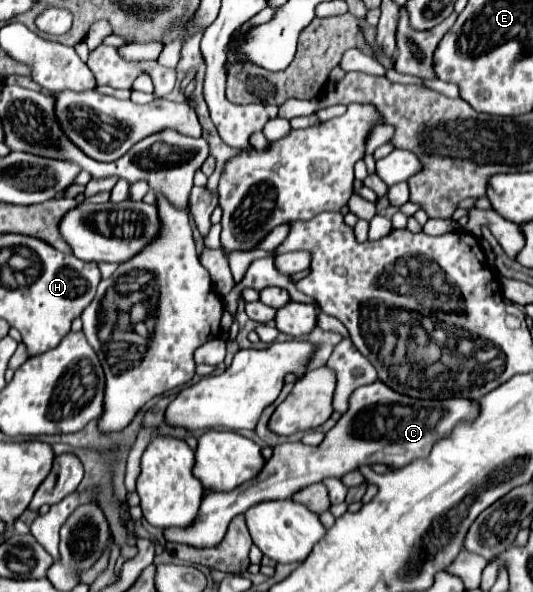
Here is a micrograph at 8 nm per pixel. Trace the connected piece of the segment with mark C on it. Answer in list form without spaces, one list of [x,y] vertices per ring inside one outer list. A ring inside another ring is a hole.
[[[379,380],[369,386],[361,386],[351,394],[349,410],[327,432],[325,440],[319,446],[307,446],[303,442],[287,442],[275,446],[273,456],[265,462],[257,478],[243,482],[241,486],[237,486],[237,490],[231,492],[211,492],[207,498],[203,498],[201,512],[197,514],[197,522],[193,526],[187,526],[185,530],[163,530],[163,538],[197,548],[217,546],[223,540],[229,522],[249,506],[265,500],[291,498],[297,490],[309,484],[321,482],[327,476],[341,478],[343,474],[357,470],[359,466],[371,466],[379,462],[401,468],[415,458],[429,456],[433,444],[445,438],[457,422],[473,418],[477,418],[477,402],[473,400],[415,400],[403,394],[395,394]]]

